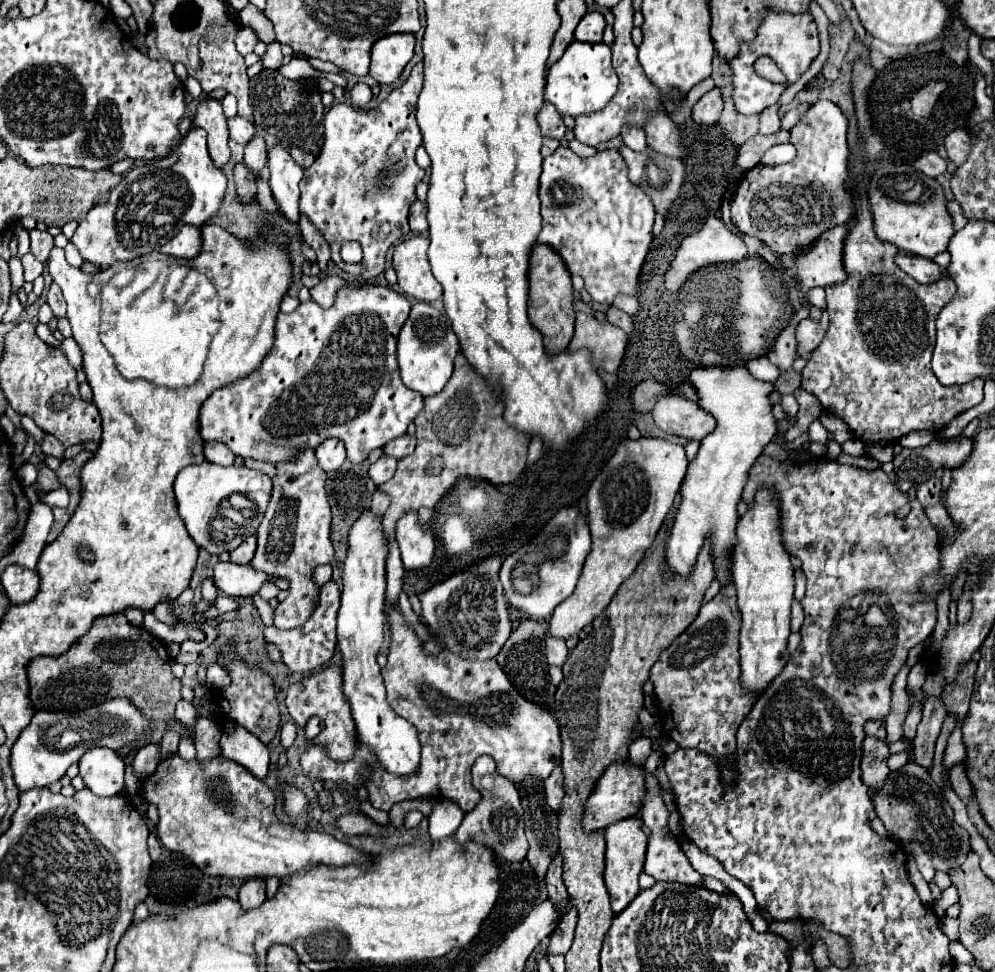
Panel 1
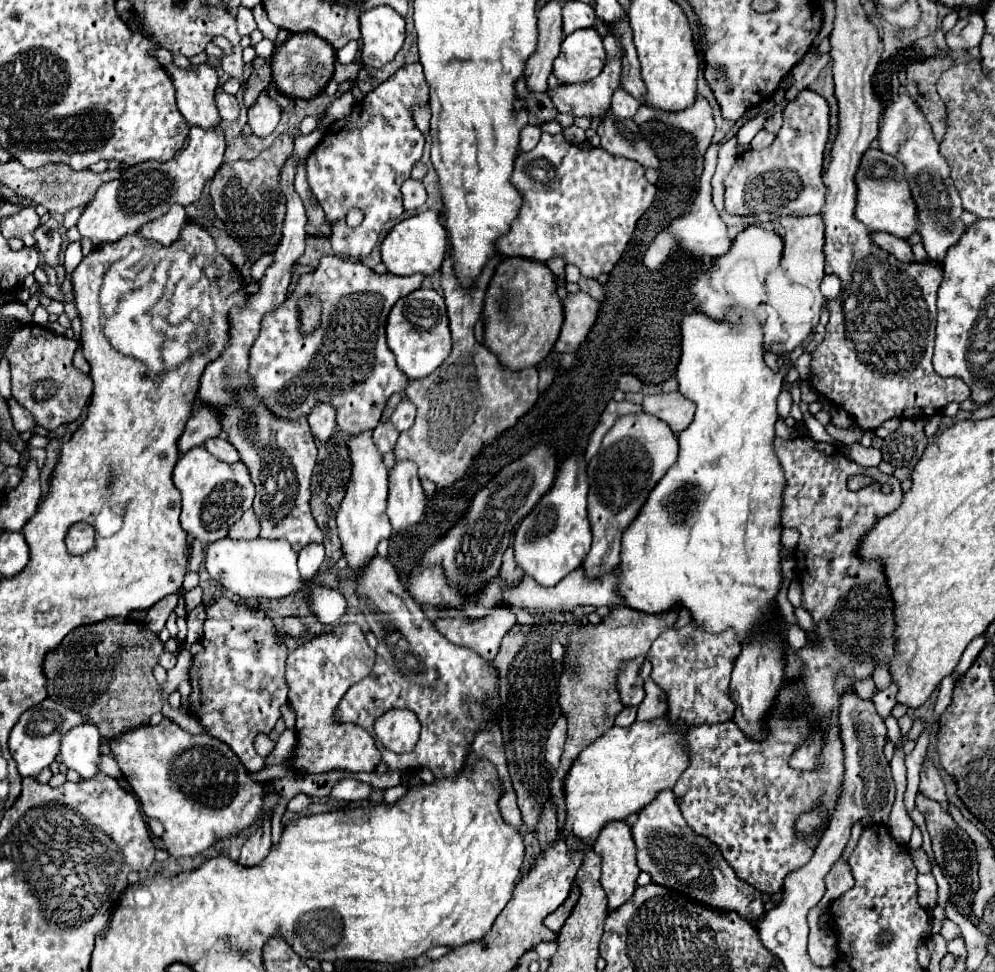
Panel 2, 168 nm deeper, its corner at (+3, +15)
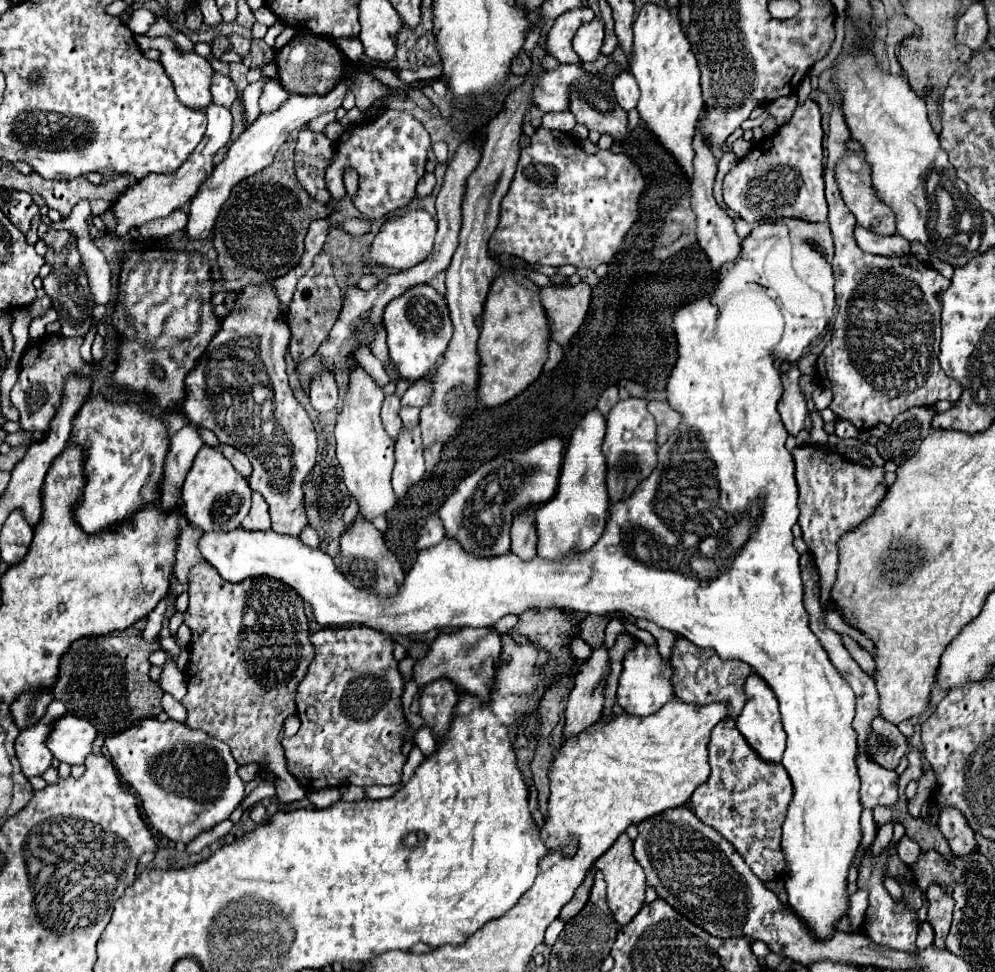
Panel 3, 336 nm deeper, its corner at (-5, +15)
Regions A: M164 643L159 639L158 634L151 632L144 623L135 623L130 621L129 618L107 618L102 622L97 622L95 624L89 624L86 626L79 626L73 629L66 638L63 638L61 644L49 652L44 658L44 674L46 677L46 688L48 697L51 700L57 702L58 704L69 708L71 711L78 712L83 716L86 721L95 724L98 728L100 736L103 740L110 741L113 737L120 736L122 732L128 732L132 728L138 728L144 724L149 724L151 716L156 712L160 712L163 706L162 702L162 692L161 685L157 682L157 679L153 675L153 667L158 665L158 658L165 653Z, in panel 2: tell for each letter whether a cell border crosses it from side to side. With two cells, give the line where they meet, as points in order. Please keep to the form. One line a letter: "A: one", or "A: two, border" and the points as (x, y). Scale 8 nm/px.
A: one

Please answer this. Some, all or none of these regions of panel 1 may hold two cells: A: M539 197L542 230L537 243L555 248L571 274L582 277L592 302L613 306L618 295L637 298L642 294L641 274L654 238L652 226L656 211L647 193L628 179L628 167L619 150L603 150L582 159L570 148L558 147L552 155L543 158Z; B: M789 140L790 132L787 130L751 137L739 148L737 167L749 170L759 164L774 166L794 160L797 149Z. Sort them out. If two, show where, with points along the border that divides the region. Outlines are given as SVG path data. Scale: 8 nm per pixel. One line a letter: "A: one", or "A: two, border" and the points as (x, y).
A: one
B: two, border (788, 142), (785, 141), (772, 145), (762, 155), (761, 163)

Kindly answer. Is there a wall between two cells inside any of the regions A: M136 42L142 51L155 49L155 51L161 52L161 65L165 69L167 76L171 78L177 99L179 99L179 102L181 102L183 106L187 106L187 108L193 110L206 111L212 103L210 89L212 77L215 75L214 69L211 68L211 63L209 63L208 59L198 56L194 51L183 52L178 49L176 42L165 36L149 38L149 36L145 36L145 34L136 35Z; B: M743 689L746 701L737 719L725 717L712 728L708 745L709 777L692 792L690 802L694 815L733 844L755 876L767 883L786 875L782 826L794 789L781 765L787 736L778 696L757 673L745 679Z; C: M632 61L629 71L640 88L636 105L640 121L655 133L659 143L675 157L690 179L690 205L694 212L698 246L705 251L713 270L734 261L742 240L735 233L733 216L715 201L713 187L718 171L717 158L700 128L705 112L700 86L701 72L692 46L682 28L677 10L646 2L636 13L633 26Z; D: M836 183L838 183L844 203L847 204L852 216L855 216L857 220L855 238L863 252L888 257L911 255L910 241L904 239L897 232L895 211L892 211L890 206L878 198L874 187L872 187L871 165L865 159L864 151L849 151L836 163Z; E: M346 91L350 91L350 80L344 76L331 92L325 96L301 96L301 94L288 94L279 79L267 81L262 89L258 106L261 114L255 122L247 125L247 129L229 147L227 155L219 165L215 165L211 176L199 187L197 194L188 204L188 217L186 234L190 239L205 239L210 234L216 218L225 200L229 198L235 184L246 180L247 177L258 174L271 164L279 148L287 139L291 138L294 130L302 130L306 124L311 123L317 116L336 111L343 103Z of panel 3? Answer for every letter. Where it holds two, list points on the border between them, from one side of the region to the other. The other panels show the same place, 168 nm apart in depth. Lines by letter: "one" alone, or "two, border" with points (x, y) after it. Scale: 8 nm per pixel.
A: one
B: two, border (735, 720), (738, 731), (750, 747), (763, 759), (780, 763)
C: two, border (699, 124), (694, 129), (691, 142), (693, 151), (691, 179)
D: two, border (858, 226), (862, 225), (880, 234), (897, 233)
E: two, border (290, 95), (273, 111), (261, 114)

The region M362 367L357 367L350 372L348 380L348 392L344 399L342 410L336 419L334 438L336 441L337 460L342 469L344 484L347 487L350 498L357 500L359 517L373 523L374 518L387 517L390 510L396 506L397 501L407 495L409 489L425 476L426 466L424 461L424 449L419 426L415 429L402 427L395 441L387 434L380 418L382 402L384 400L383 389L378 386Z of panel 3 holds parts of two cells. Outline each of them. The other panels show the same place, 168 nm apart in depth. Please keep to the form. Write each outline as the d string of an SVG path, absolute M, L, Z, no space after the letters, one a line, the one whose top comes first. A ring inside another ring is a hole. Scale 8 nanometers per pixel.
M357 367L350 372L349 389L336 419L334 438L337 460L350 498L357 500L359 517L373 523L374 518L387 517L398 500L392 488L394 440L387 434L380 418L383 389L363 369Z
M419 426L410 430L402 427L394 441L395 467L392 472L392 488L398 501L425 476L423 451Z

